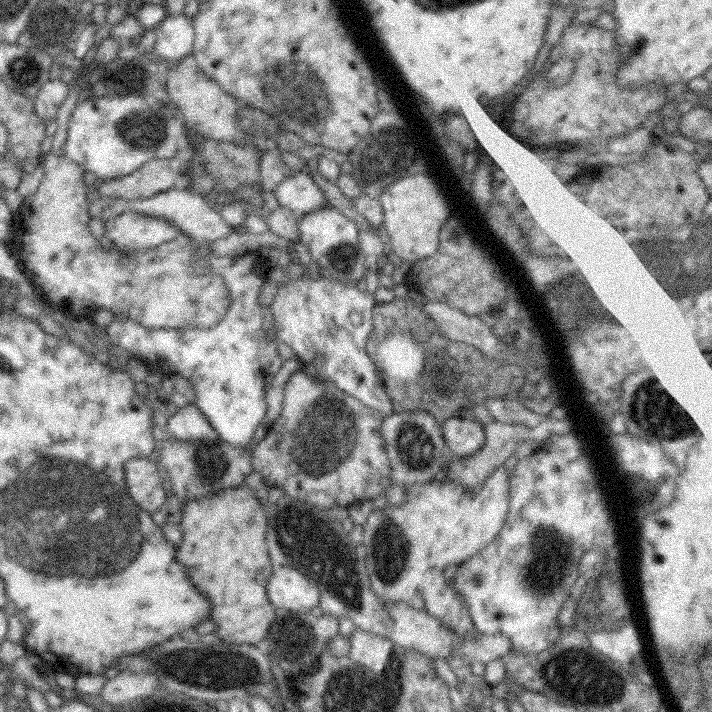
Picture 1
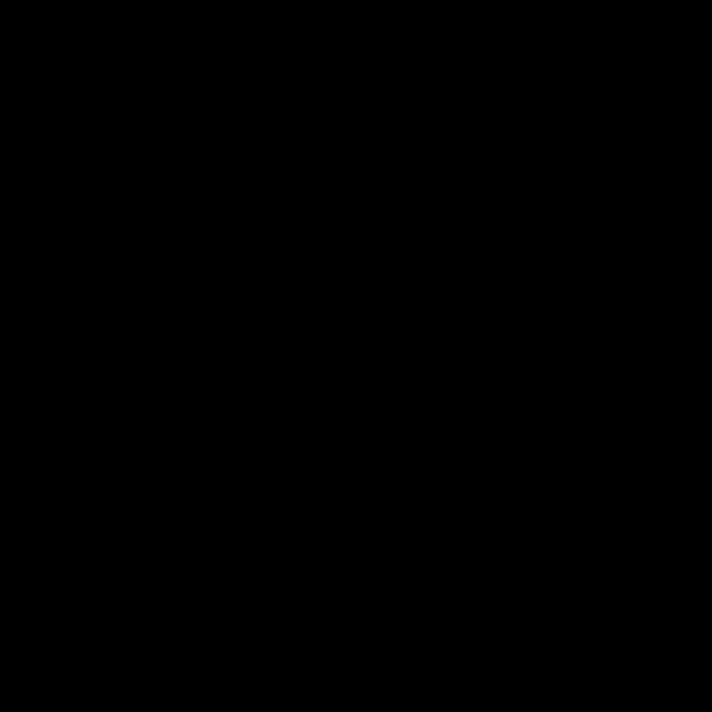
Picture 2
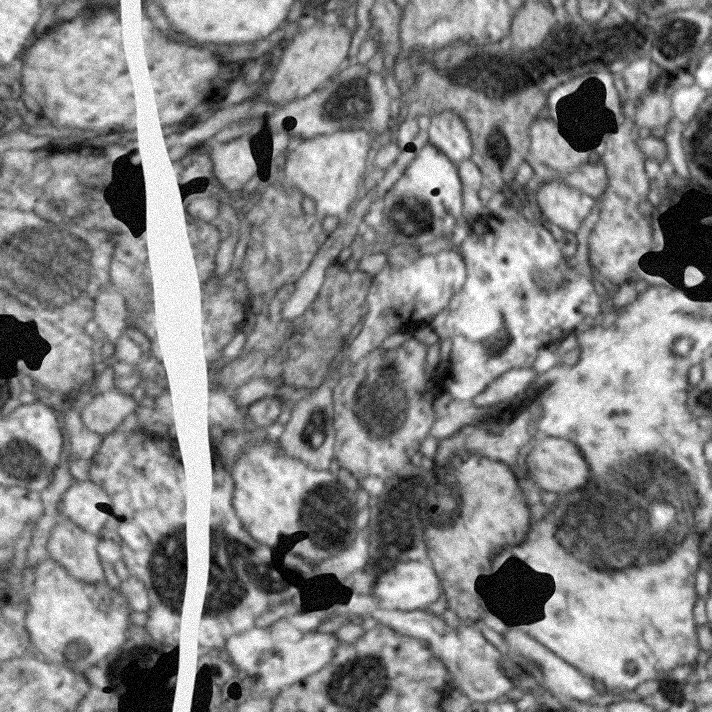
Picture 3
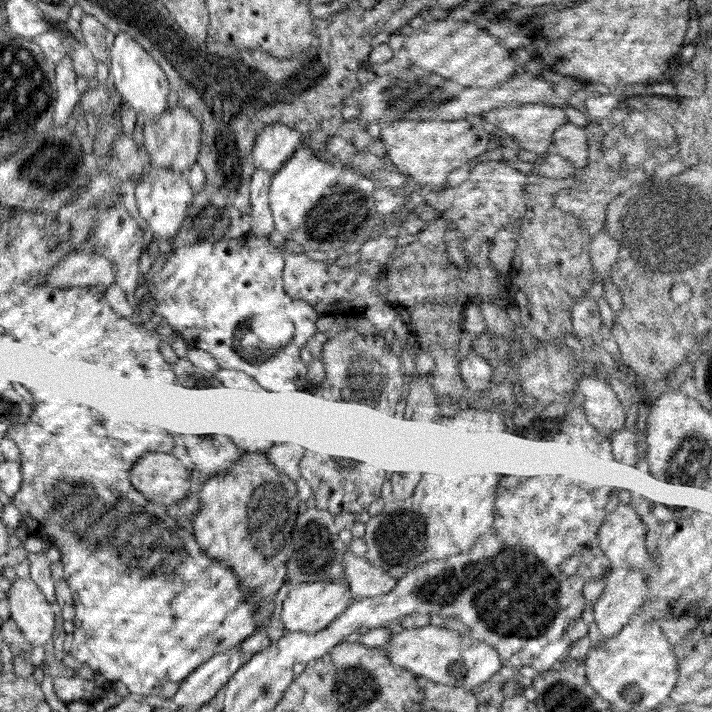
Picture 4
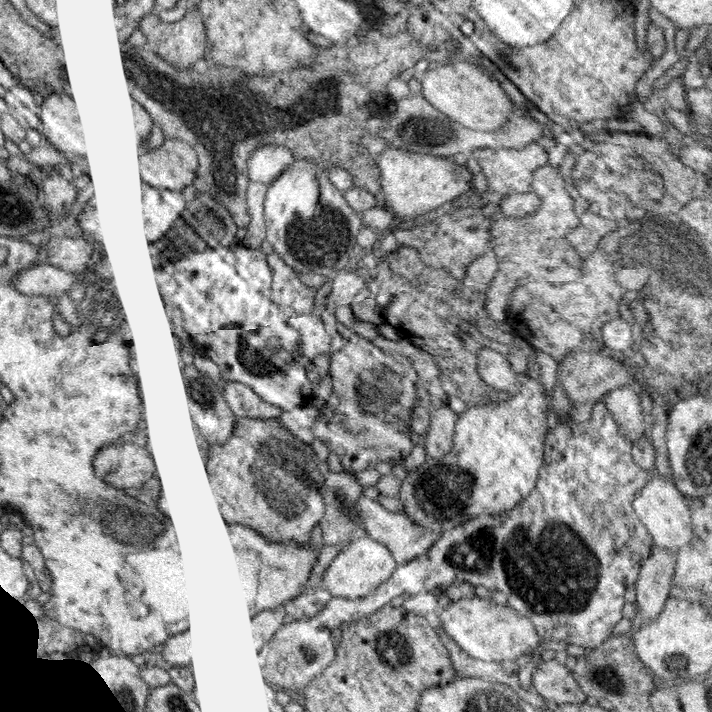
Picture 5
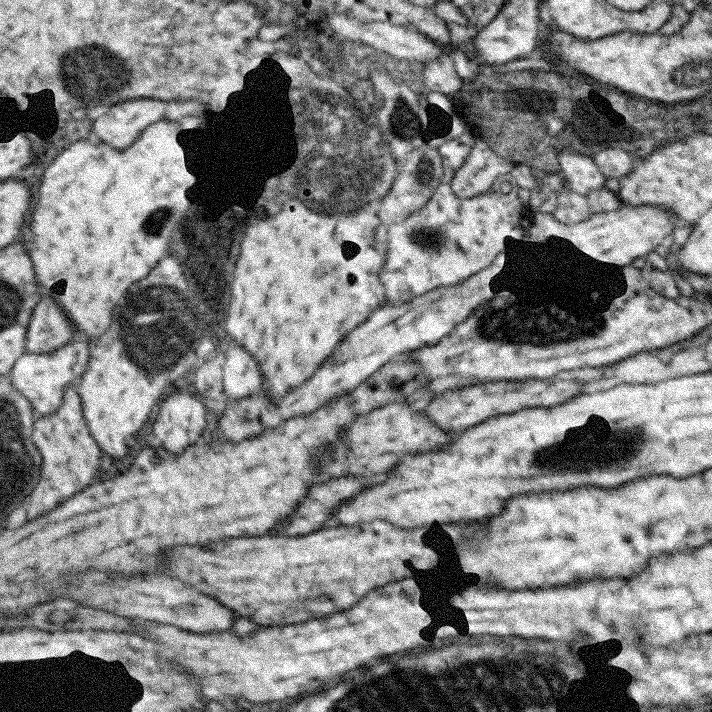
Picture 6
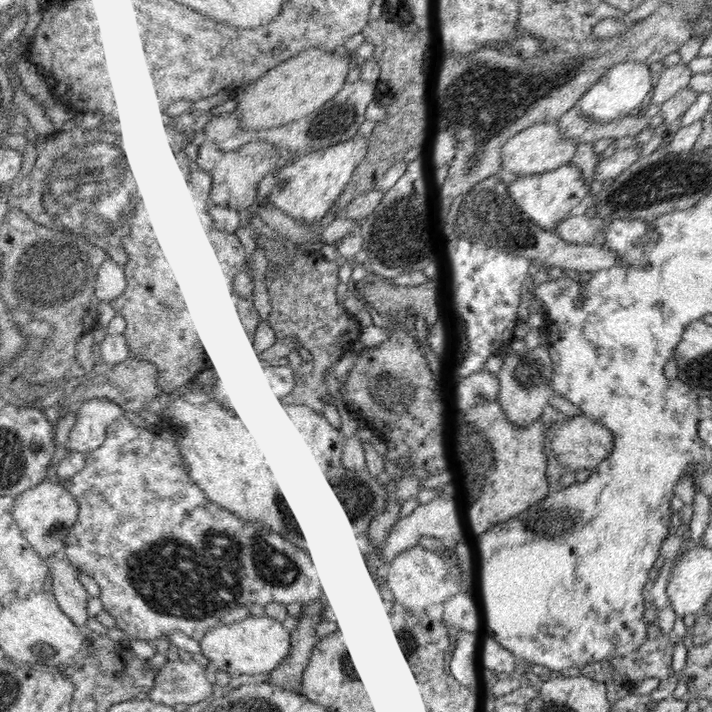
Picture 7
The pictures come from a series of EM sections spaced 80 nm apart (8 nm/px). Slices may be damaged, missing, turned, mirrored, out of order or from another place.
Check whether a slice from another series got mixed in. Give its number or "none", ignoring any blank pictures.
6

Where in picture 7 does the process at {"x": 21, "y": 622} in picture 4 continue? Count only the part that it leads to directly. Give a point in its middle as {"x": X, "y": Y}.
{"x": 692, "y": 579}

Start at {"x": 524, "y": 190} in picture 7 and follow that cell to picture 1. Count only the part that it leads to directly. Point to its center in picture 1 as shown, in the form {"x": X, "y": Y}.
{"x": 138, "y": 233}

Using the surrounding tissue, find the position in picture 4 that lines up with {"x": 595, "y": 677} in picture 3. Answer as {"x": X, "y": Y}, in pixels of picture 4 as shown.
{"x": 161, "y": 685}

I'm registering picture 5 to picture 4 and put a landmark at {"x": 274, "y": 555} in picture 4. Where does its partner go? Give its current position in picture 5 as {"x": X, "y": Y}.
{"x": 298, "y": 520}

